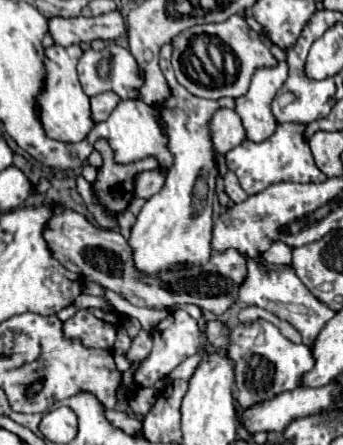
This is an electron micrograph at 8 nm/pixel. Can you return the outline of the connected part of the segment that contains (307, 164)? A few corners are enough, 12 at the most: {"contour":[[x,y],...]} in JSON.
{"contour":[[306,126],[244,140],[226,166],[252,196],[278,182],[324,182]]}

